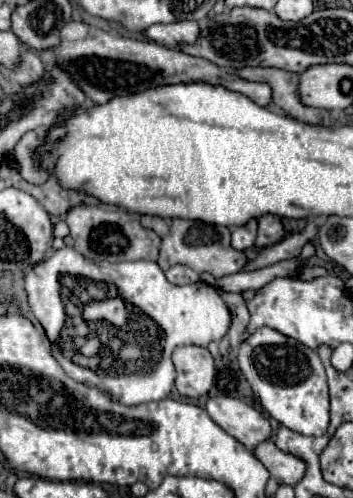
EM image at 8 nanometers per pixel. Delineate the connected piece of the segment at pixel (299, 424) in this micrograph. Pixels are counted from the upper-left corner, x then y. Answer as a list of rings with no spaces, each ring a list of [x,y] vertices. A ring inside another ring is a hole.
[[[261,327],[241,343],[237,361],[242,375],[253,389],[253,395],[275,421],[301,435],[327,433],[329,387],[317,351],[269,327]]]

